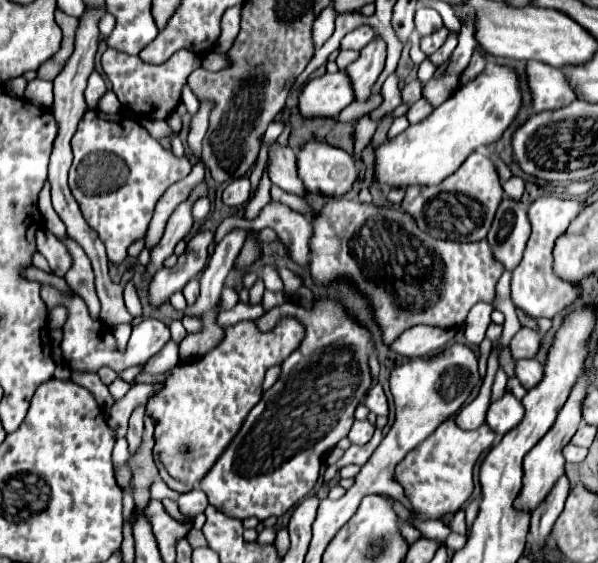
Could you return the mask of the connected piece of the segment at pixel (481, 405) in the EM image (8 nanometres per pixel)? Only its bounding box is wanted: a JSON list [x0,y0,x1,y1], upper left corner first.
[456,352,498,430]

